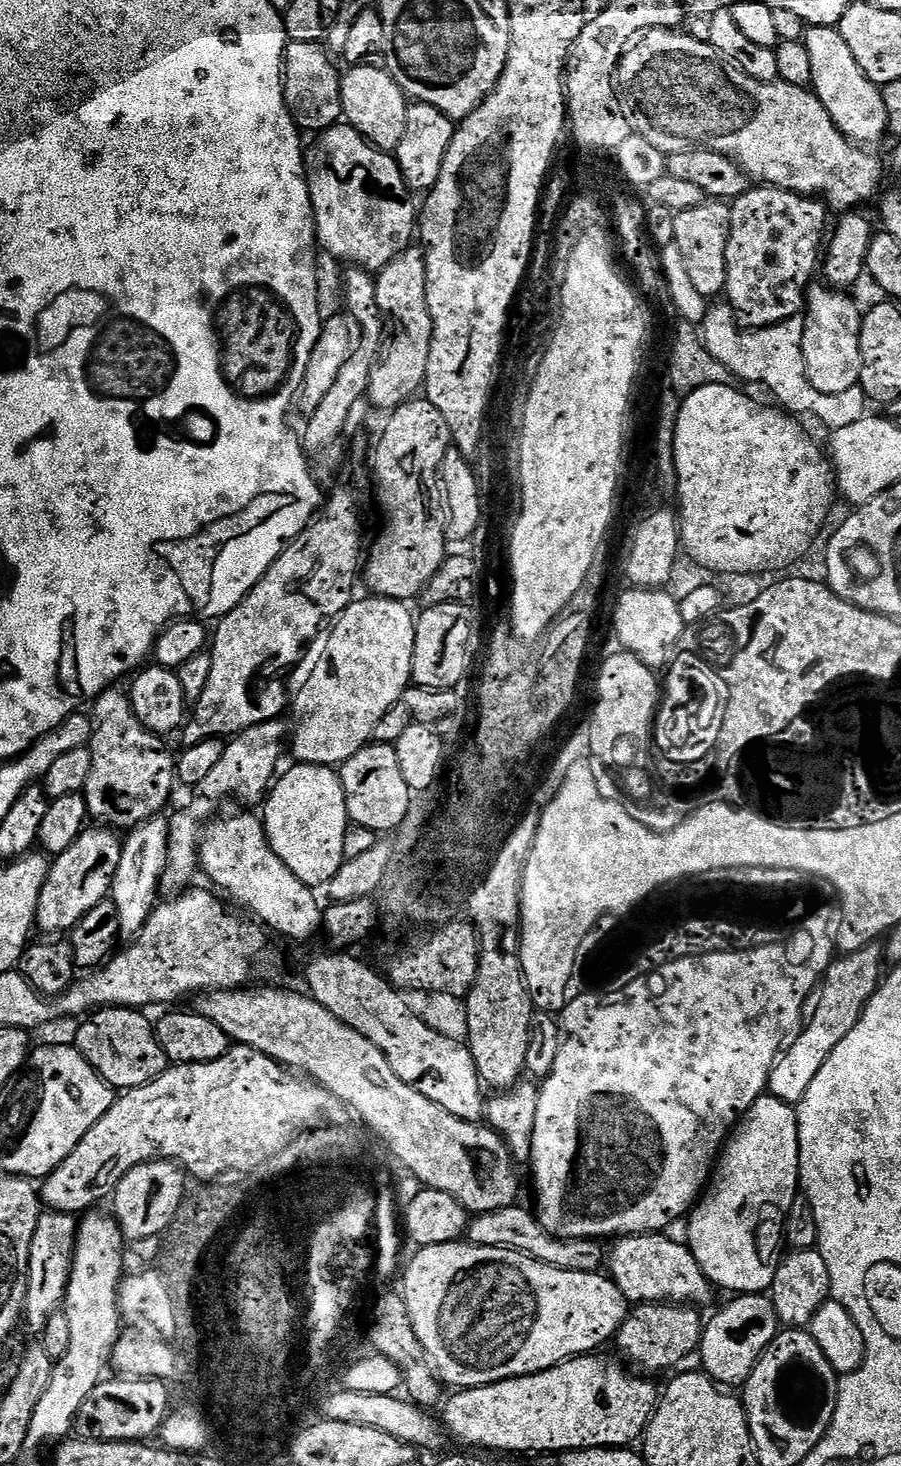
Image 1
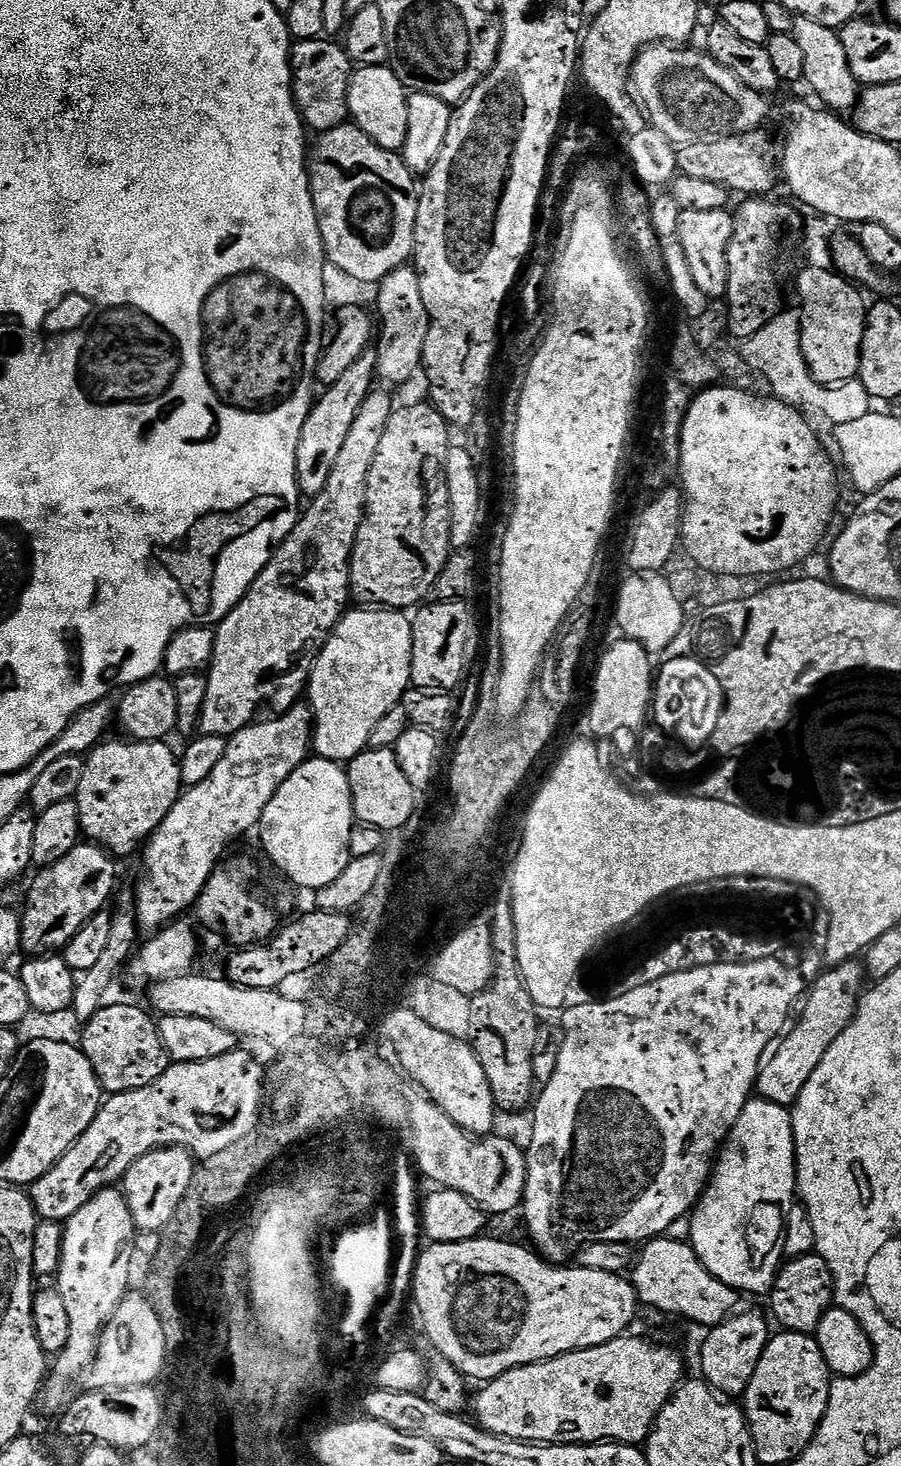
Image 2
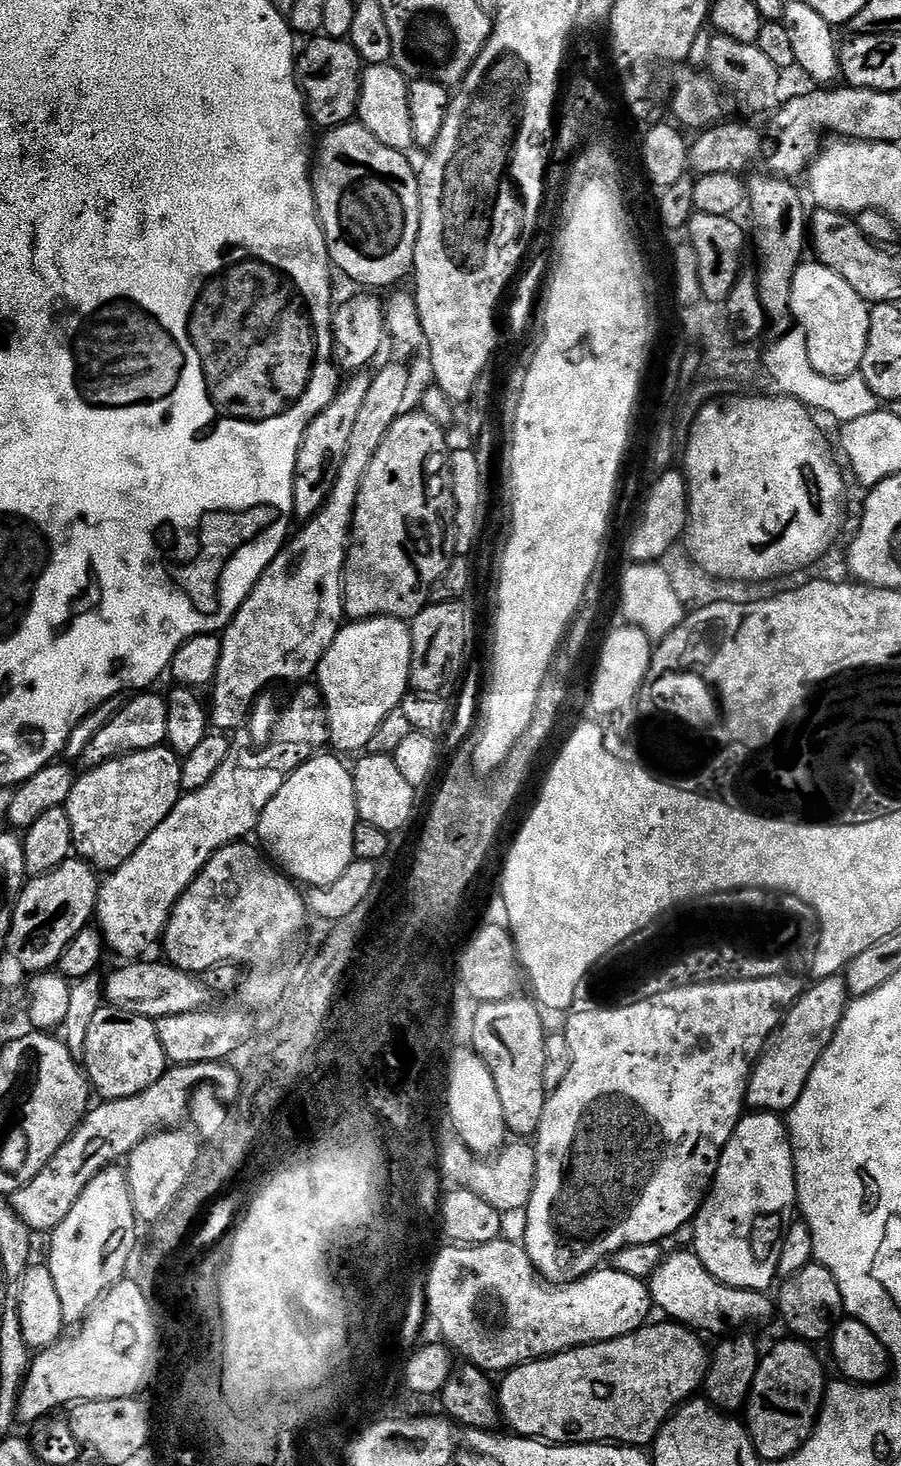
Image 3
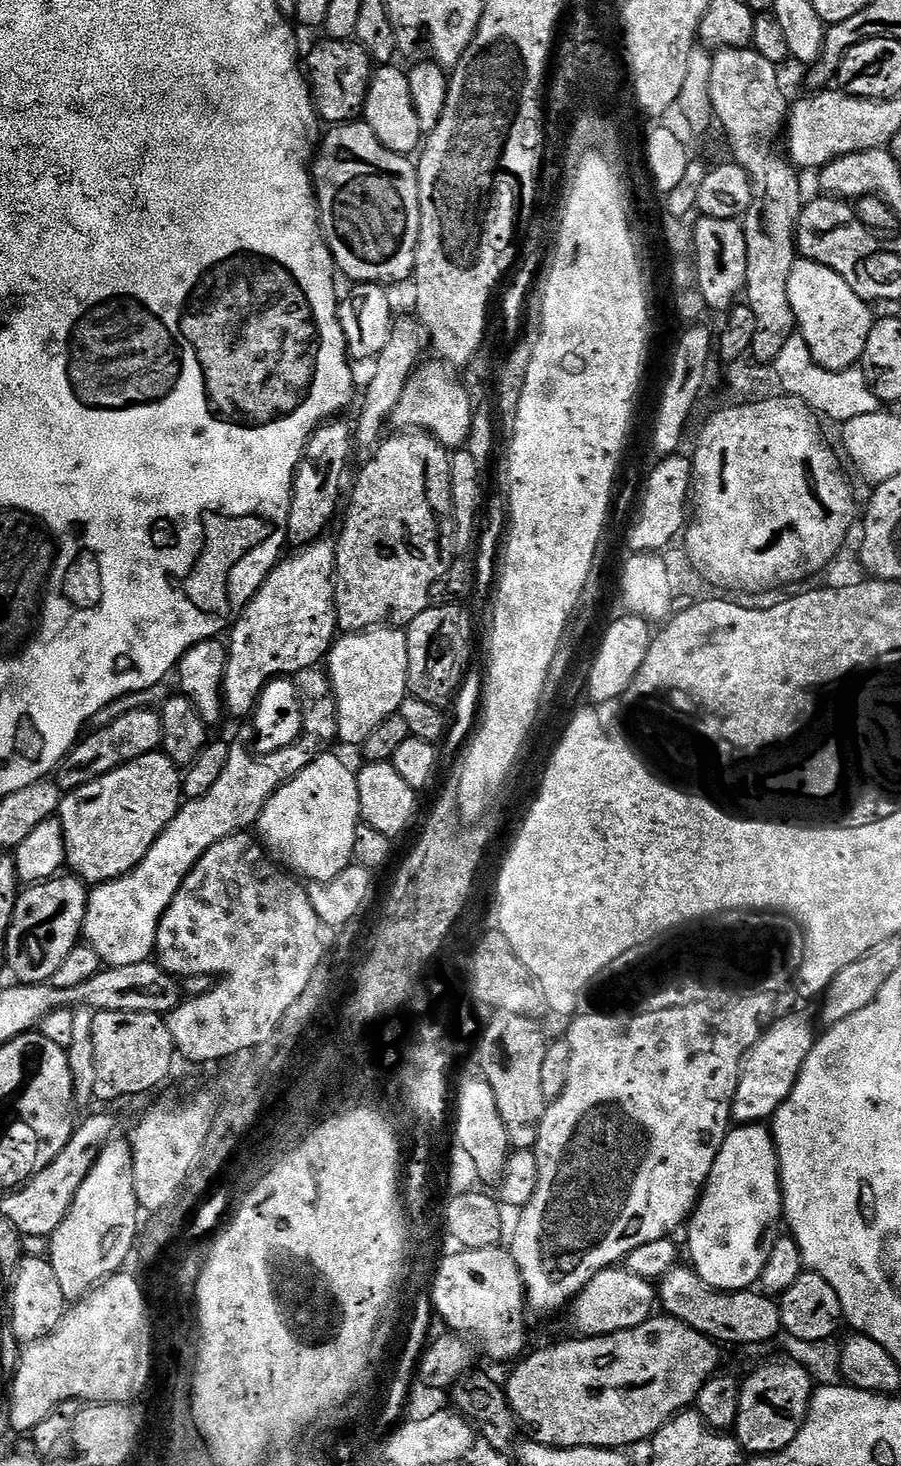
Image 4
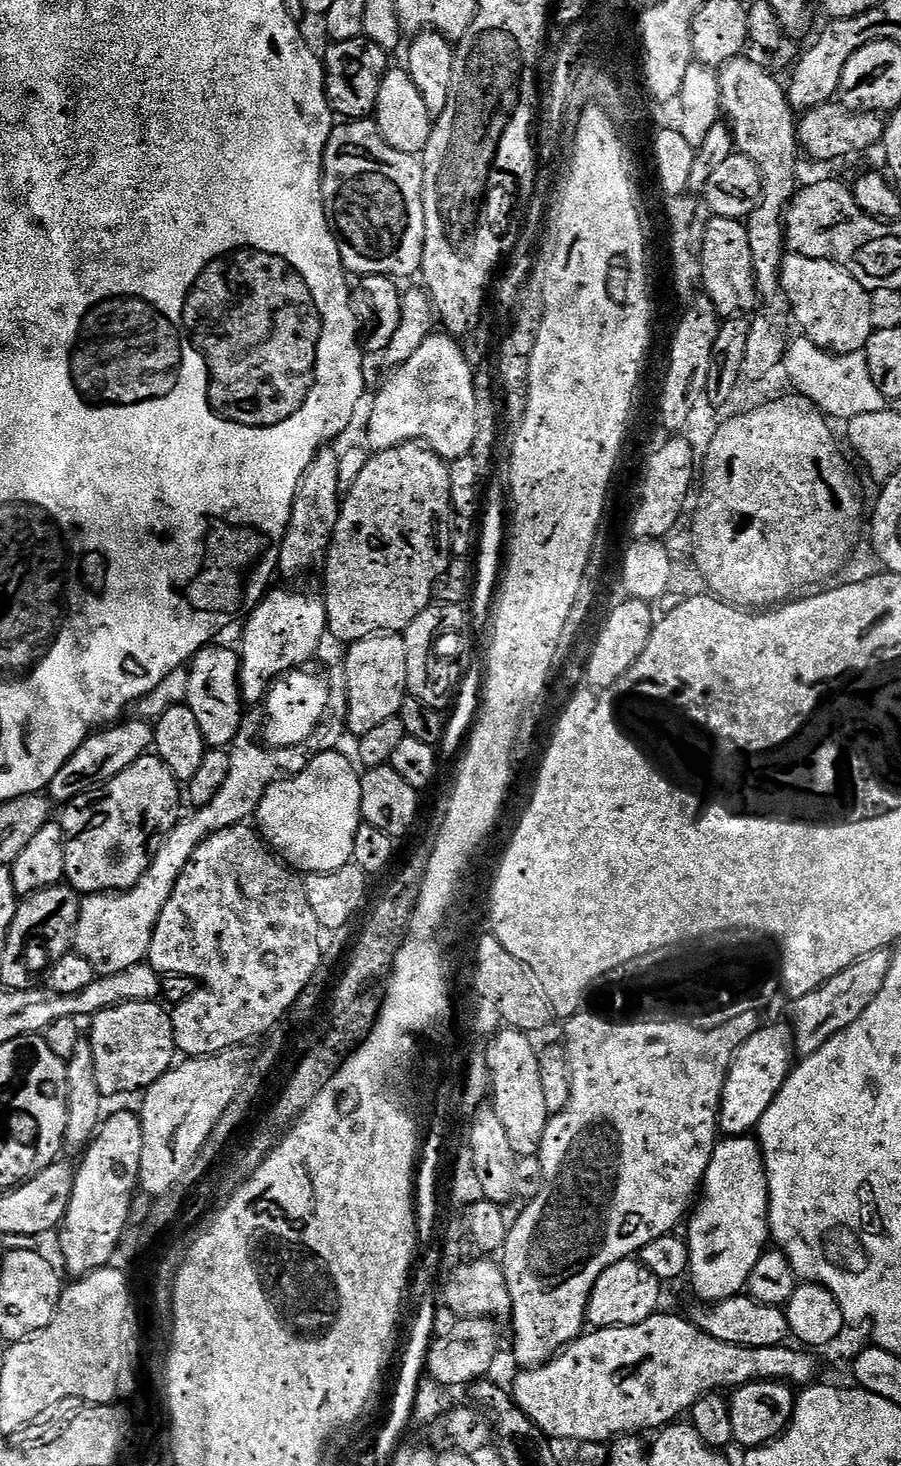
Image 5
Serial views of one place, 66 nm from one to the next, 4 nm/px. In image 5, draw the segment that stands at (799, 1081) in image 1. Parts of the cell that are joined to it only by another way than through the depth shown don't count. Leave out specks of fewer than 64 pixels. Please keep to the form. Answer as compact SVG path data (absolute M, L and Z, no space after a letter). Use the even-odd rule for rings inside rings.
M779 1022L758 1029L732 1058L723 1098L720 1103L718 1128L725 1137L743 1136L759 1125L762 1114L770 1110L770 1102L782 1090L789 1074L794 1071L794 1037L787 1023Z

